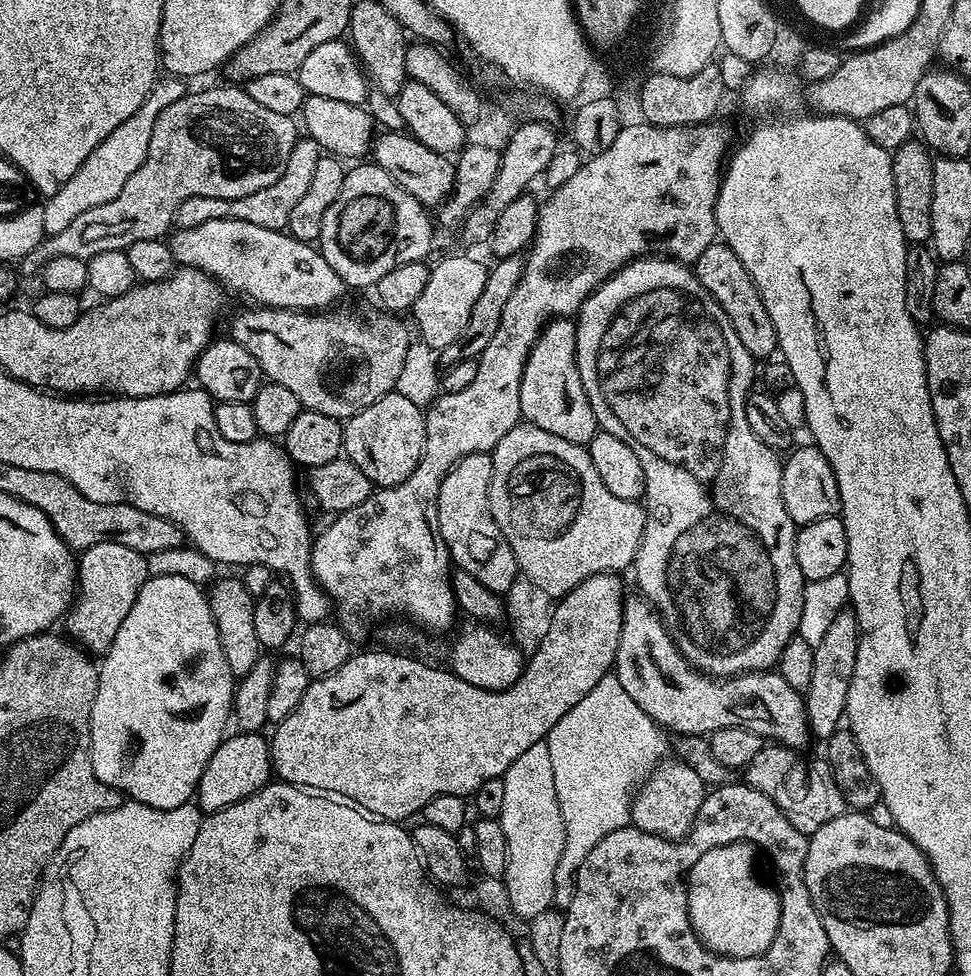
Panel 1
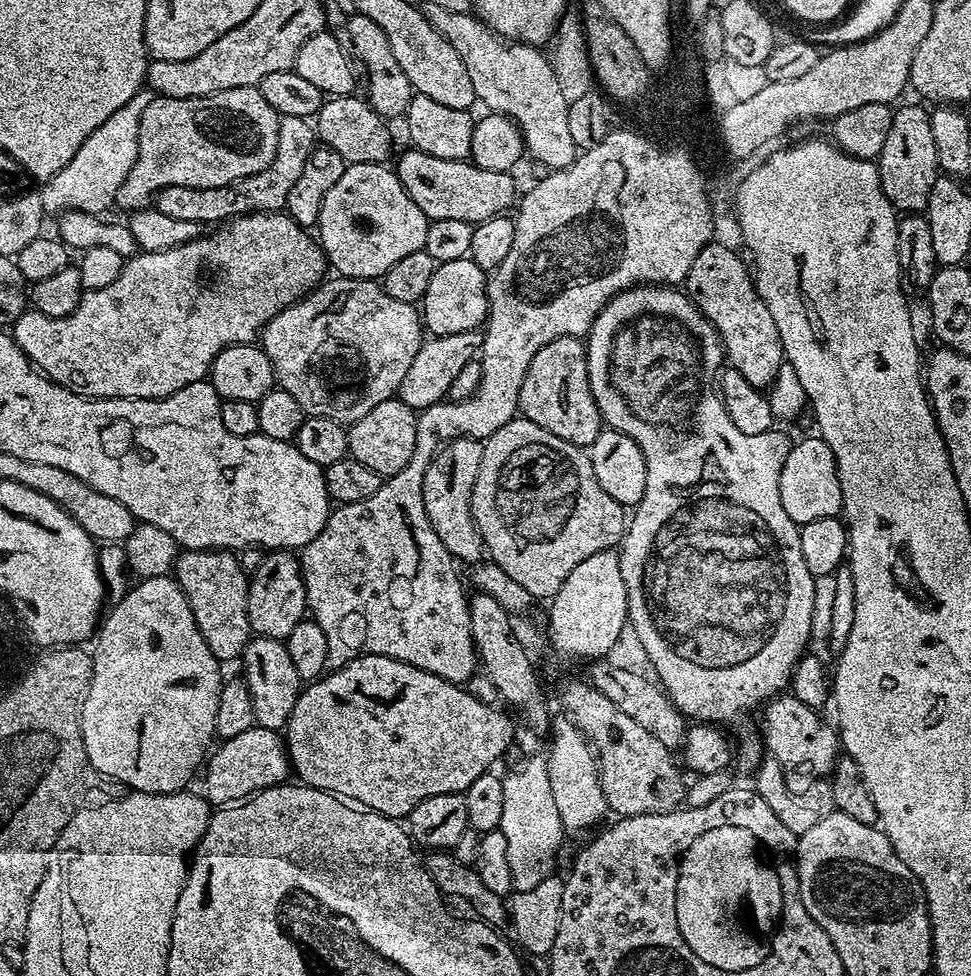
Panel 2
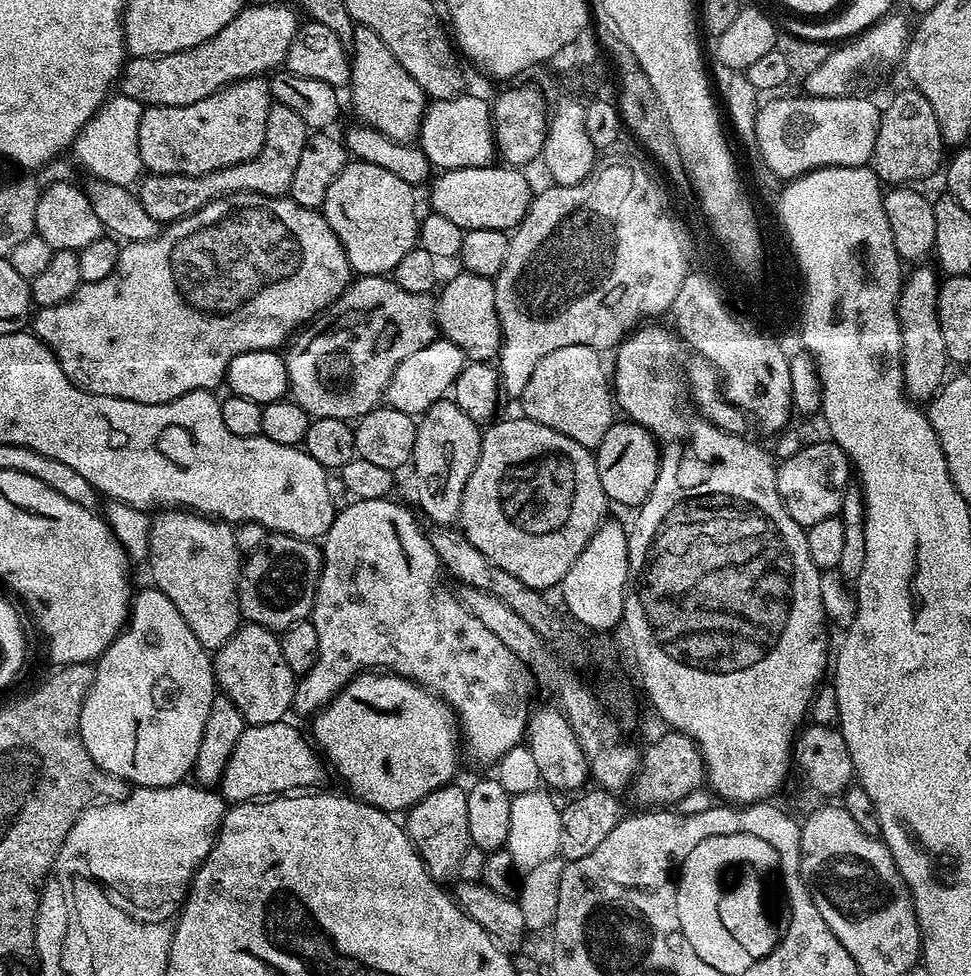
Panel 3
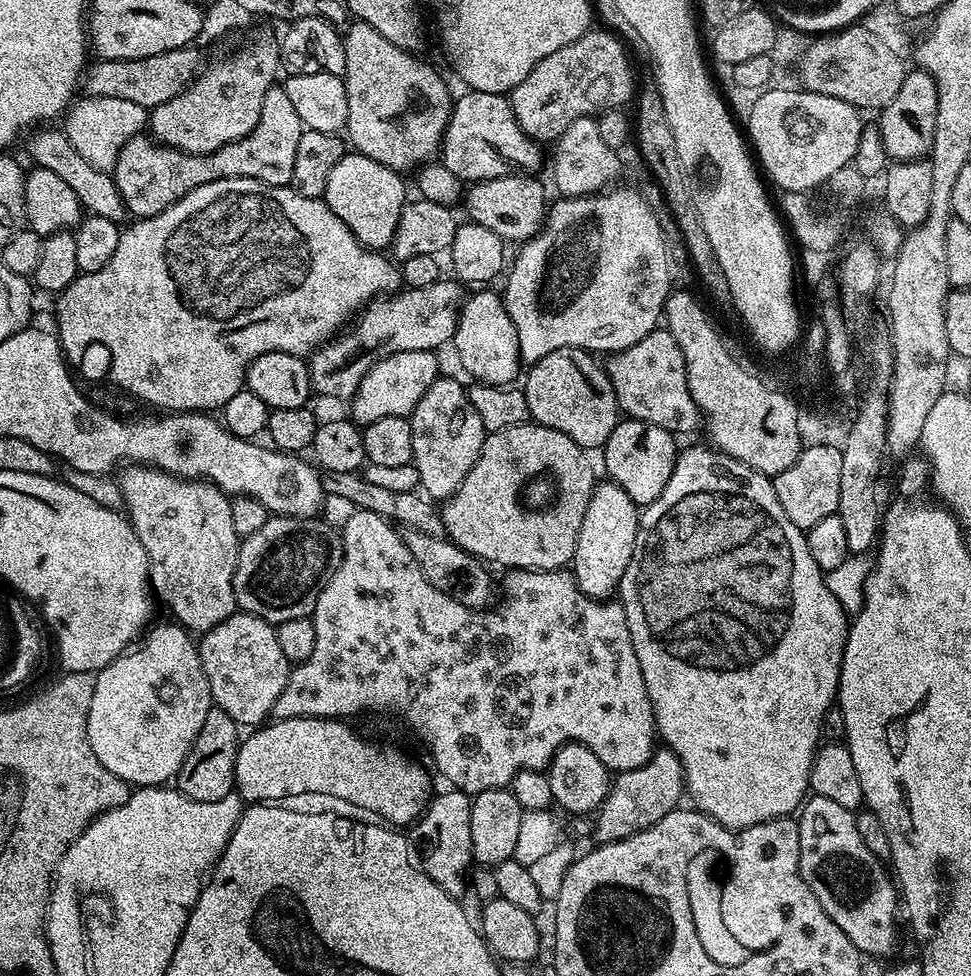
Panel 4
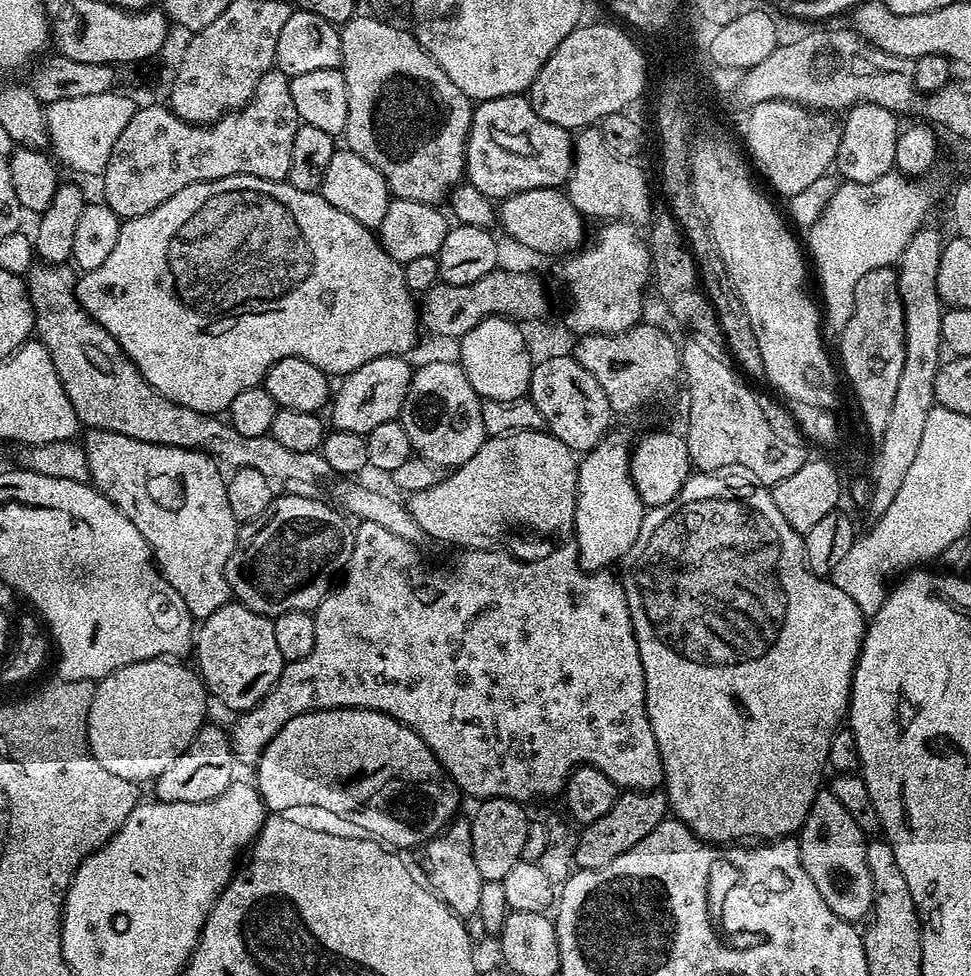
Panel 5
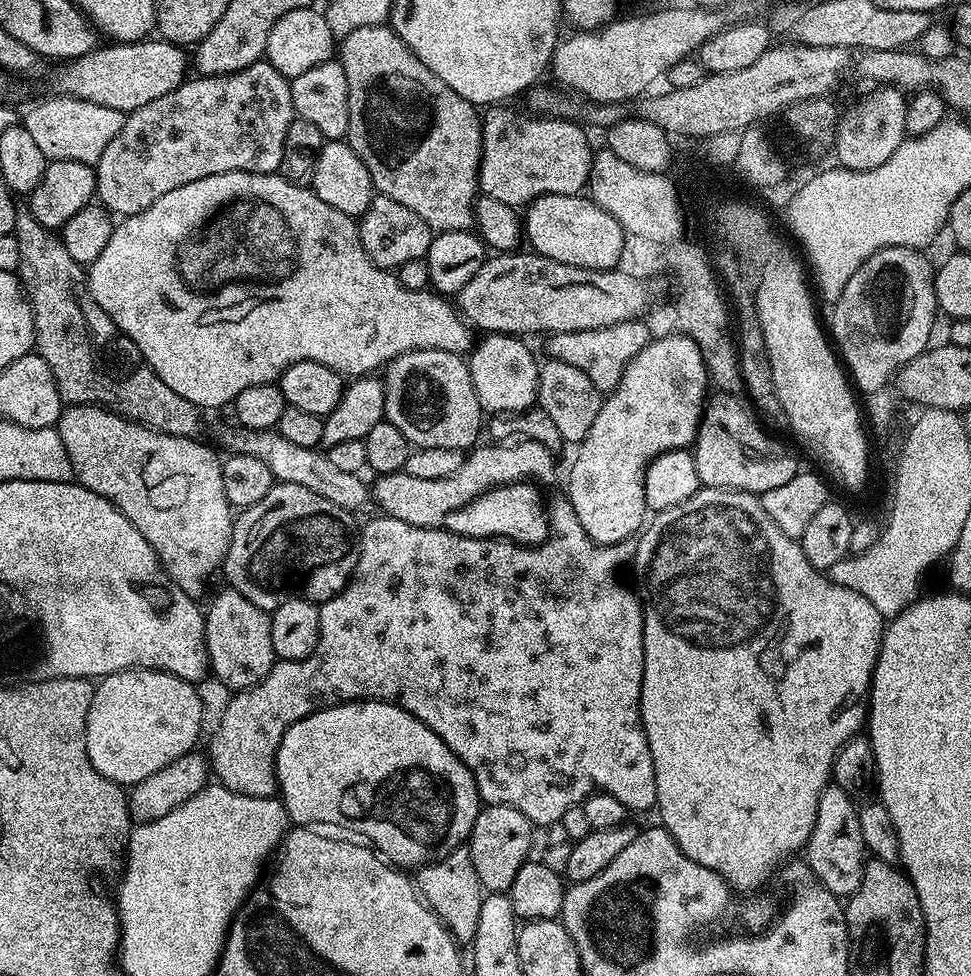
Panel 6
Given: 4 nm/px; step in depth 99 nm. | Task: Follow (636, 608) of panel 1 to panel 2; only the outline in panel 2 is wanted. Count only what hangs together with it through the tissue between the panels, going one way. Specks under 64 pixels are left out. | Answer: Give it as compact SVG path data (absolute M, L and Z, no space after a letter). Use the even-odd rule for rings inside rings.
M781 694L767 701L763 705L763 712L762 743L772 758L788 768L807 770L813 776L827 777L831 773L842 755L840 733L820 717L821 713L817 709L806 706L794 695Z

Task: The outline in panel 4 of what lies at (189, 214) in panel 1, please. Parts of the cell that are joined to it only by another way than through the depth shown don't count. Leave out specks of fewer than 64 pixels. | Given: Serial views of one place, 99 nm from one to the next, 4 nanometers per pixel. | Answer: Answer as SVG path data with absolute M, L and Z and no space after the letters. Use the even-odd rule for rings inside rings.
M273 86L266 94L266 102L262 102L262 118L258 118L258 126L246 138L233 144L222 146L205 156L190 154L180 148L170 148L166 144L157 142L151 135L141 134L130 138L126 146L118 154L118 162L110 170L112 180L118 186L118 194L122 194L122 202L127 206L133 217L143 218L153 216L166 210L178 198L190 194L198 186L206 186L206 182L225 180L226 178L254 178L270 186L288 186L292 183L294 174L294 157L298 151L298 138L302 138L305 126L298 118L290 97L282 86Z

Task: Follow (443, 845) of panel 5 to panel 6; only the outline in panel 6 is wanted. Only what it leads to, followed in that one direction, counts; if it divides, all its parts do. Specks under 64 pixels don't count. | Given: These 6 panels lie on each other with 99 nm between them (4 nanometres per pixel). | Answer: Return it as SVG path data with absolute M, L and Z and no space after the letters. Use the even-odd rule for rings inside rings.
M467 847L456 848L433 864L423 865L415 873L414 883L424 903L446 925L452 937L458 942L472 941L478 930L478 913L482 910L486 893L480 884L478 870L474 870L474 858L468 853Z

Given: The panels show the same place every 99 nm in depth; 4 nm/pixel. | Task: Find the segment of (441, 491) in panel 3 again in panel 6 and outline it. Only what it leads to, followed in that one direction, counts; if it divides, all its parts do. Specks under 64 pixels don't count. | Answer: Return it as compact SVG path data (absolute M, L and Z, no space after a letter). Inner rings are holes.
M410 350L388 361L382 379L387 423L398 426L409 444L468 450L481 439L482 409L463 355L446 350Z

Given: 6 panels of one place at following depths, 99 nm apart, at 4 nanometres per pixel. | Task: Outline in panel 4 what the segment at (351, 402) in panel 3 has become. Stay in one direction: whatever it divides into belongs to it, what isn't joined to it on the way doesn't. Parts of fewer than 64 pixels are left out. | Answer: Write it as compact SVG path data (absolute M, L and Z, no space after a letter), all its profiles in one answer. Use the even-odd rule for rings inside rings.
M441 278L434 286L404 288L376 297L360 309L347 331L311 353L307 365L313 393L317 397L333 396L336 400L351 401L362 378L379 357L406 350L440 350L452 339L465 299L465 285L455 278Z

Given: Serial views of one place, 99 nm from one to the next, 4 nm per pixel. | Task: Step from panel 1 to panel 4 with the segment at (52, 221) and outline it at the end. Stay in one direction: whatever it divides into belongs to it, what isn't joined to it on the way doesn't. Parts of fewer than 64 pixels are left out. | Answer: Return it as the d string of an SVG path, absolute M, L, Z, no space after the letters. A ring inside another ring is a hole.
M84 96L69 107L62 120L62 130L70 138L74 150L78 150L78 154L82 154L90 166L111 170L118 162L122 146L126 146L130 138L141 135L149 120L149 109L134 102L126 102L122 98Z

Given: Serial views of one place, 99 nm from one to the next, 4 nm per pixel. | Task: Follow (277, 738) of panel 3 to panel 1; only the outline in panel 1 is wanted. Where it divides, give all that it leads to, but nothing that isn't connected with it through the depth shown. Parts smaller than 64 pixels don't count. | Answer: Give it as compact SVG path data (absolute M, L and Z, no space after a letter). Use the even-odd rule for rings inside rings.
M241 732L225 735L223 742L210 754L206 770L196 784L195 803L201 813L217 812L239 800L252 796L269 783L272 771L272 753L267 739L260 732Z

